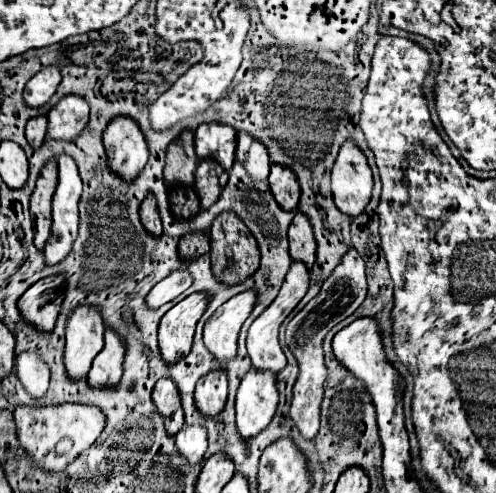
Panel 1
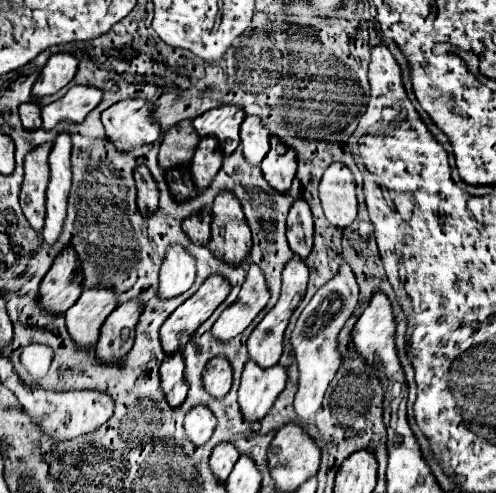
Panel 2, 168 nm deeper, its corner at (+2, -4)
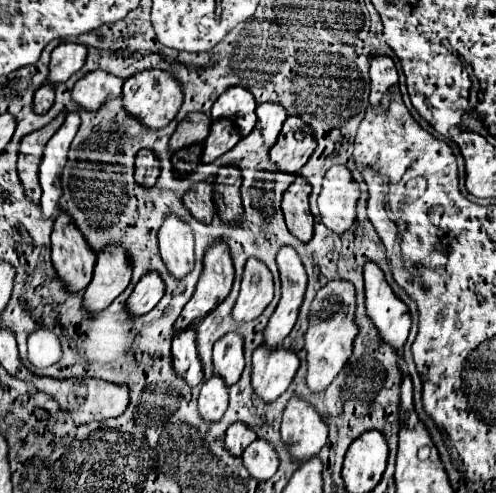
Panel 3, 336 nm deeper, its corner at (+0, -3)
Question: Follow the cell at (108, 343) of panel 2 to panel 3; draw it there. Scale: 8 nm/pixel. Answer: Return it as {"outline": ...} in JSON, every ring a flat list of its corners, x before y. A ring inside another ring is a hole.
{"outline":[[150,271,136,283,128,301,128,309,132,315,144,315,158,305,162,295,164,295,164,281,160,279,158,273]]}

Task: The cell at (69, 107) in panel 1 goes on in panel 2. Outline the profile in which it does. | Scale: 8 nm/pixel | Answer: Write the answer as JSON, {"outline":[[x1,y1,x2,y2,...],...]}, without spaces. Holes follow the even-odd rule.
{"outline":[[72,86,60,100,42,108,44,128,52,130,58,122,80,124,84,122,86,114,98,106,102,92,92,86]]}

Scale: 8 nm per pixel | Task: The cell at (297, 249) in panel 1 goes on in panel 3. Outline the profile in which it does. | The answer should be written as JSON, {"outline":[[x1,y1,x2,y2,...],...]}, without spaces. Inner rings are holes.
{"outline":[[296,177,292,185,286,189,284,199,282,199,286,225,290,233,304,243,312,239,312,229,314,229,314,217,308,207,310,191,312,191,312,185,304,177]]}

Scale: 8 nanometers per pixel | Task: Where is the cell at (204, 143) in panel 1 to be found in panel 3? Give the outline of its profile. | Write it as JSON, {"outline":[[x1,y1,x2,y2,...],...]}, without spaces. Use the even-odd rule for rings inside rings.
{"outline":[[234,85,234,87,226,89,218,97,218,101,212,105,212,119,222,119,222,117,232,119,238,125,240,135,246,137,256,125,254,109,256,109,254,95,248,89]]}

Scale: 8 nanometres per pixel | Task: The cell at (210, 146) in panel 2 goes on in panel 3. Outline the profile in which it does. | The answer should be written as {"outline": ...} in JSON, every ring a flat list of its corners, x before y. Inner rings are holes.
{"outline":[[230,119,214,121,212,131,204,141,204,153,202,153,202,163,210,163,230,151,236,143,240,141,238,129,234,129,234,123]]}

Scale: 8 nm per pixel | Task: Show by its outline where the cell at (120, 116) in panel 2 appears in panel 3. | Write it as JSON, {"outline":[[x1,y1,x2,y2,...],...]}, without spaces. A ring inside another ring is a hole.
{"outline":[[144,69,142,73,136,73,124,81,124,91,122,91,124,107,140,123,144,123,152,129,160,129,160,127,168,125,176,117,176,113,182,105,182,99,184,99,182,85,178,85,178,81,176,81,176,77,172,77,172,73,166,73,162,69]]}

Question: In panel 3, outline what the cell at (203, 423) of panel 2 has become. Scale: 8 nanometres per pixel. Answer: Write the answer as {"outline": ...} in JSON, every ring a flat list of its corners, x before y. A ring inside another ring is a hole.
{"outline":[[210,377,202,383,202,391,198,397,198,409,200,415,206,421,218,421,228,407,228,385,222,381,222,377]]}

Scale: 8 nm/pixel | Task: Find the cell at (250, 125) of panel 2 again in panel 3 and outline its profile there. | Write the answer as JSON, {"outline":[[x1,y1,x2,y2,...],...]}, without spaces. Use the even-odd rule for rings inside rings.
{"outline":[[262,103,256,107,256,115,258,115,258,123,262,127,266,145,274,145,280,129,282,129,282,123,288,117,286,109,280,103]]}

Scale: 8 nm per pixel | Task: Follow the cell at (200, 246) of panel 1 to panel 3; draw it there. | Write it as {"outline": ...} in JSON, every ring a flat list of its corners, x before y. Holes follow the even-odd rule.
{"outline":[[206,179,200,181,198,185,194,185,192,189,188,189,188,193,184,195,184,205,186,209,198,217,198,221,208,223,212,221,216,207,214,207,214,199,212,199,212,181,214,179]]}

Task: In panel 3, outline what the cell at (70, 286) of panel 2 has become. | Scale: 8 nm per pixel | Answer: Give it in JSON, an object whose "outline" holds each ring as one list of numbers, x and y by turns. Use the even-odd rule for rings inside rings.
{"outline":[[60,213,52,227,52,263,68,291,82,291,92,281,96,253,68,213]]}

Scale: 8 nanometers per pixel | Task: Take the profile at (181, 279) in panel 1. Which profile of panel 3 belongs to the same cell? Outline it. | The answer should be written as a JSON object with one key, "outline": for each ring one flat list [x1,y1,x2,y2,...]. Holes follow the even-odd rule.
{"outline":[[172,213,166,215,158,231,160,255,172,277,182,279,194,267,194,233,192,229]]}

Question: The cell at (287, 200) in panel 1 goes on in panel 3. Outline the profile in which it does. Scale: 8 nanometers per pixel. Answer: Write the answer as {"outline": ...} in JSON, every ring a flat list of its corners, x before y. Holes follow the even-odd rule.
{"outline":[[288,117,284,121,284,127,280,131,278,141,270,149,270,159,282,171,296,175,306,165,306,161,312,157,314,149,316,149,316,141,314,141,312,129,300,117],[298,129,306,131,306,137,302,141,296,139]]}

